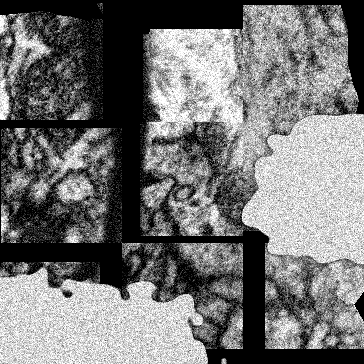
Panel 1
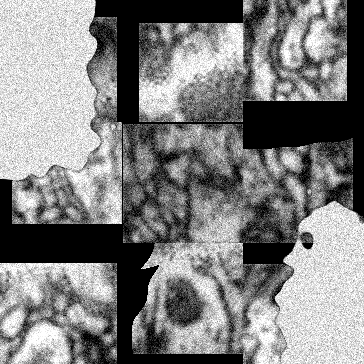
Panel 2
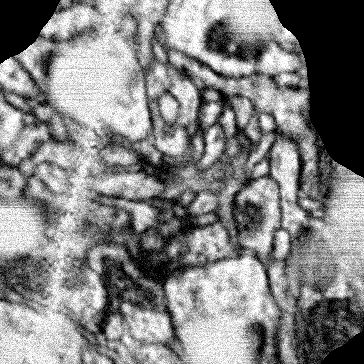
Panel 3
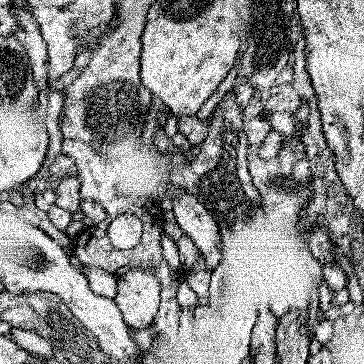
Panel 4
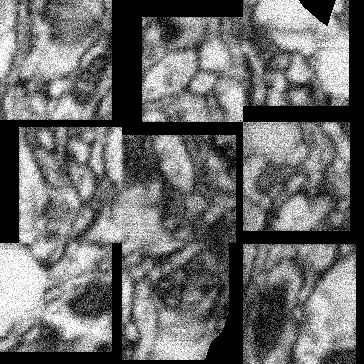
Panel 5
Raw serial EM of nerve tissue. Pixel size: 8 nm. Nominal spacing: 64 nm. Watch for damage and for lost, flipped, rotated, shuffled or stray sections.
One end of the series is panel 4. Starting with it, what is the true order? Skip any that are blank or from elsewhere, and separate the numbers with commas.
4, 5, 3, 2, 1

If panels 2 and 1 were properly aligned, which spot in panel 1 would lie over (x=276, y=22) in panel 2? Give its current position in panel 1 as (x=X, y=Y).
(x=20, y=171)

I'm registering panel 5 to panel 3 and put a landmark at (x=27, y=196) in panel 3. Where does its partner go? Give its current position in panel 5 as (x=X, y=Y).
(x=244, y=62)

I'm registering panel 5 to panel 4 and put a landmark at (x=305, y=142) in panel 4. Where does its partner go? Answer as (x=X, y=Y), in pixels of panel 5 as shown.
(x=30, y=50)

